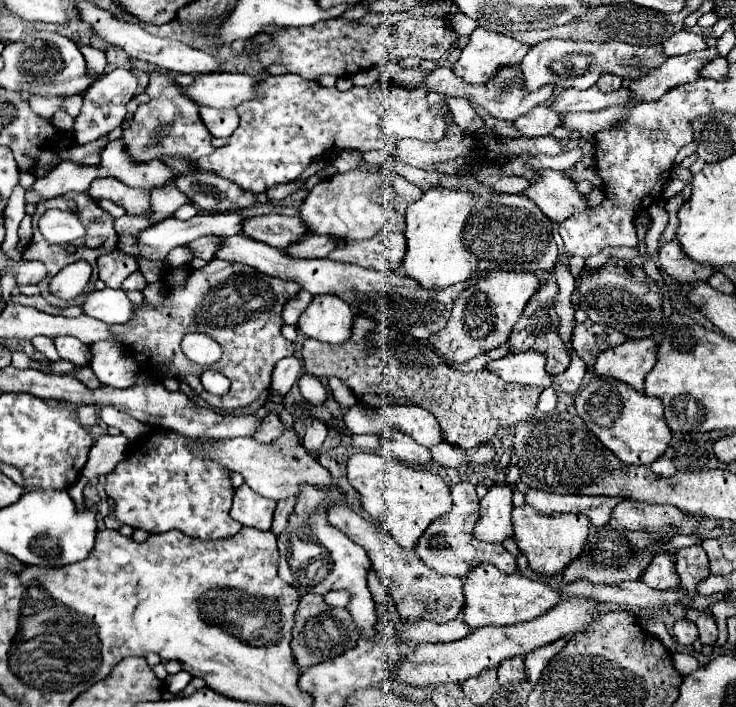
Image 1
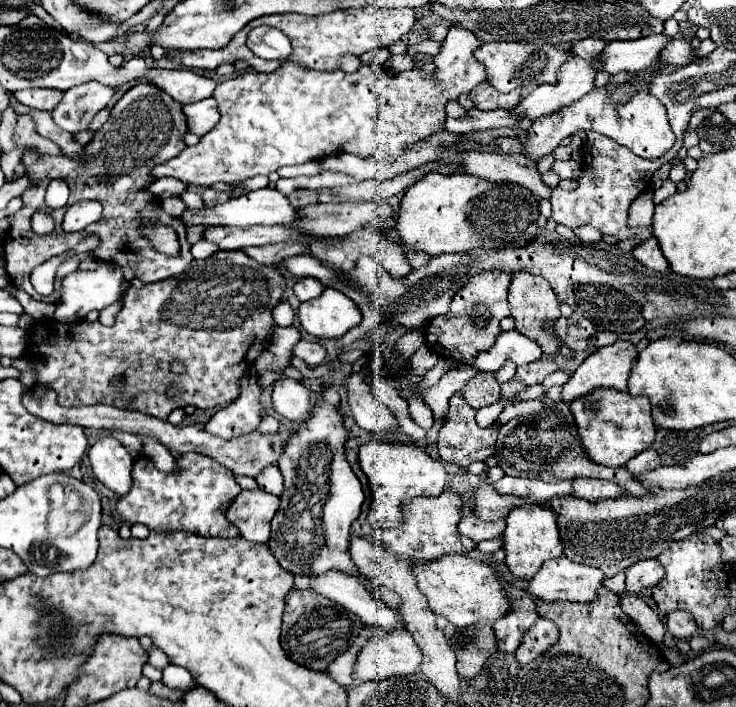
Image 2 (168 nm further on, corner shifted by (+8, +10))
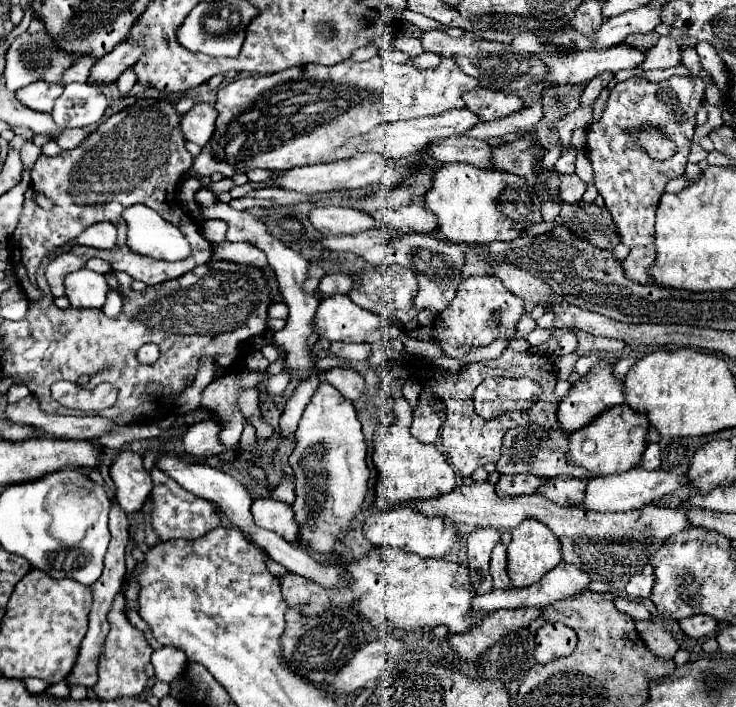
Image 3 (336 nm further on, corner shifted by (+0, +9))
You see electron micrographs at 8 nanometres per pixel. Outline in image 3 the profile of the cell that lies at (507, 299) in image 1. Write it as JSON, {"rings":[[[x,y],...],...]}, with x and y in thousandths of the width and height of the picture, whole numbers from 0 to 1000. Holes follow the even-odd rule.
{"rings":[[[668,389],[639,392],[622,406],[620,420],[601,440],[598,454],[603,457],[603,463],[587,465],[587,482],[606,502],[625,505],[633,502],[641,491],[666,488],[677,477],[696,477],[709,443],[712,443],[712,426],[688,412],[688,406],[677,400],[674,392]]]}

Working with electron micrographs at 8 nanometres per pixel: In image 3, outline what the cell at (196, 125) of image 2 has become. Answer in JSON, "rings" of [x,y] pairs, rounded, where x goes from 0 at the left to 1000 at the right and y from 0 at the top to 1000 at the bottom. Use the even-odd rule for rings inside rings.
{"rings":[[[285,146],[264,149],[253,163],[247,163],[250,197],[277,208],[291,188],[291,174],[293,174],[291,149],[285,149]]]}

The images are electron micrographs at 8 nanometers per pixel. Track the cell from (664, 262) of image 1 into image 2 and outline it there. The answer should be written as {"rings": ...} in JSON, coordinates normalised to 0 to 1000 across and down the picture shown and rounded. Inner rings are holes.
{"rings":[[[889,334],[880,337],[878,342],[872,342],[870,348],[864,348],[864,351],[861,351],[861,362],[864,362],[875,376],[880,376],[883,382],[891,382],[891,385],[905,385],[905,382],[910,382],[908,371],[905,371],[905,365],[902,365],[902,359],[899,359],[899,354],[897,354],[897,348],[894,348],[894,339],[891,339]]]}

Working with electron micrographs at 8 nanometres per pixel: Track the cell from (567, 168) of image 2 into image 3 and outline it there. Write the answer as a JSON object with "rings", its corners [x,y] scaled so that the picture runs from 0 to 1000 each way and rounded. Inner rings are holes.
{"rings":[[[774,208],[769,216],[764,216],[755,228],[755,242],[761,248],[766,245],[777,245],[780,242],[780,231],[783,231],[783,219],[785,219],[785,211],[783,208]]]}

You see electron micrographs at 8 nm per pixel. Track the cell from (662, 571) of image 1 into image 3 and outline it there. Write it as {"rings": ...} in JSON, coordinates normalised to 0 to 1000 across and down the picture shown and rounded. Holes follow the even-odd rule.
{"rings":[[[878,799],[867,813],[861,813],[853,827],[848,830],[853,844],[859,847],[875,847],[886,839],[886,827],[889,827],[889,805],[883,799]]]}

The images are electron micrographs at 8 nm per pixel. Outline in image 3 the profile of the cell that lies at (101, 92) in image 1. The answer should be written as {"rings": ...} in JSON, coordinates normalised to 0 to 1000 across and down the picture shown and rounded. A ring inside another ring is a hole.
{"rings":[[[95,117],[79,137],[71,165],[79,180],[120,180],[139,168],[147,140],[139,126],[122,117]]]}

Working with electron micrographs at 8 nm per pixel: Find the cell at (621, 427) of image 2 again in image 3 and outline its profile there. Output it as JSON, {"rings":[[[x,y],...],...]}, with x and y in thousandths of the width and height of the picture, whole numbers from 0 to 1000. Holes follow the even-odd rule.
{"rings":[[[853,573],[832,576],[821,581],[815,590],[810,590],[791,610],[780,610],[774,615],[774,632],[769,649],[772,655],[799,663],[804,672],[834,672],[834,669],[856,666],[872,649],[878,632],[875,624],[878,610],[880,610],[880,593],[875,584],[861,584]]]}

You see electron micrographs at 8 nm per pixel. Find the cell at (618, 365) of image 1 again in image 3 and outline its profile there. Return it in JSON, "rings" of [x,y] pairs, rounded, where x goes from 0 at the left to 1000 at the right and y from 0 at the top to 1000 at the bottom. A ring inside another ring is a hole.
{"rings":[[[810,516],[799,530],[788,533],[780,547],[772,553],[772,559],[761,567],[755,590],[761,598],[761,610],[769,610],[769,615],[774,615],[777,610],[785,610],[791,604],[796,604],[796,598],[804,598],[815,584],[837,576],[837,573],[848,573],[848,545],[842,536],[837,536],[832,530],[832,519],[829,516]]]}

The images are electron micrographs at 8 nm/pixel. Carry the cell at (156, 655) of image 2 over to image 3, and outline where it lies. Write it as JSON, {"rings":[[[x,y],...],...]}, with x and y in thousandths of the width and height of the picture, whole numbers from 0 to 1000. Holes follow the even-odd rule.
{"rings":[[[217,915],[207,924],[207,941],[209,941],[209,958],[215,963],[231,966],[239,960],[250,943],[253,943],[253,926],[239,915]]]}

